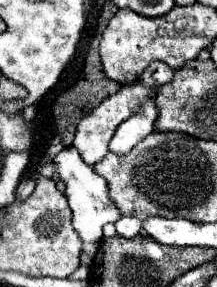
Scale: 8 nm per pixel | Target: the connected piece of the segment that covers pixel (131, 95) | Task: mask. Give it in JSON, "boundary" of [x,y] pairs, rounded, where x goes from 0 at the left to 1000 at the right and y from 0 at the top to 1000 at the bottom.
{"boundary":[[[627,282],[627,289],[608,289],[608,296],[571,296],[553,317],[535,317],[535,324],[507,331],[498,345],[479,345],[442,380],[424,380],[396,408],[378,408],[369,429],[359,429],[359,443],[350,443],[350,477],[341,477],[341,512],[369,526],[369,547],[378,547],[406,575],[452,568],[452,561],[488,540],[498,498],[507,498],[507,484],[516,484],[535,443],[544,443],[562,422],[581,422],[590,408],[627,401],[627,394],[654,380],[654,366],[673,359],[673,345],[691,345],[710,324],[719,324],[710,303],[682,303],[682,296],[645,289],[645,282]]]}

